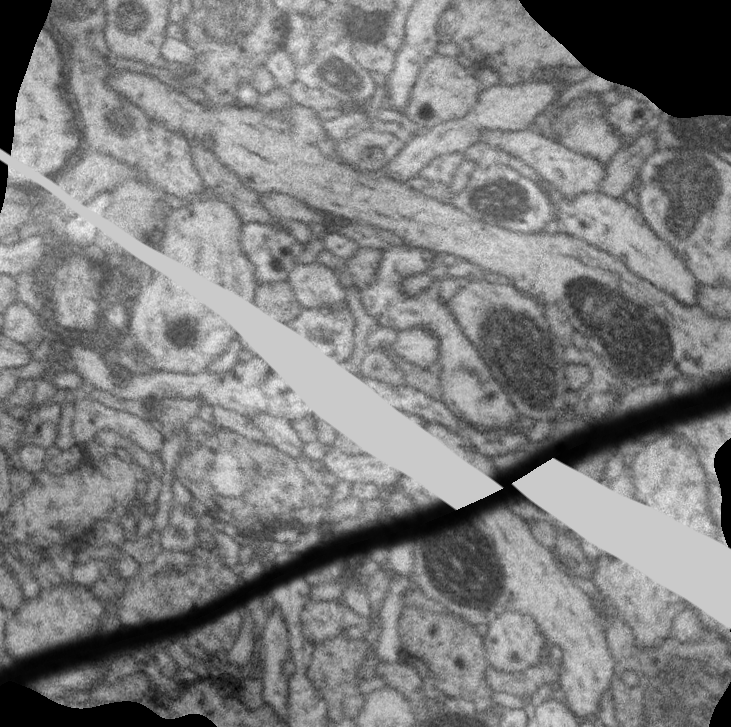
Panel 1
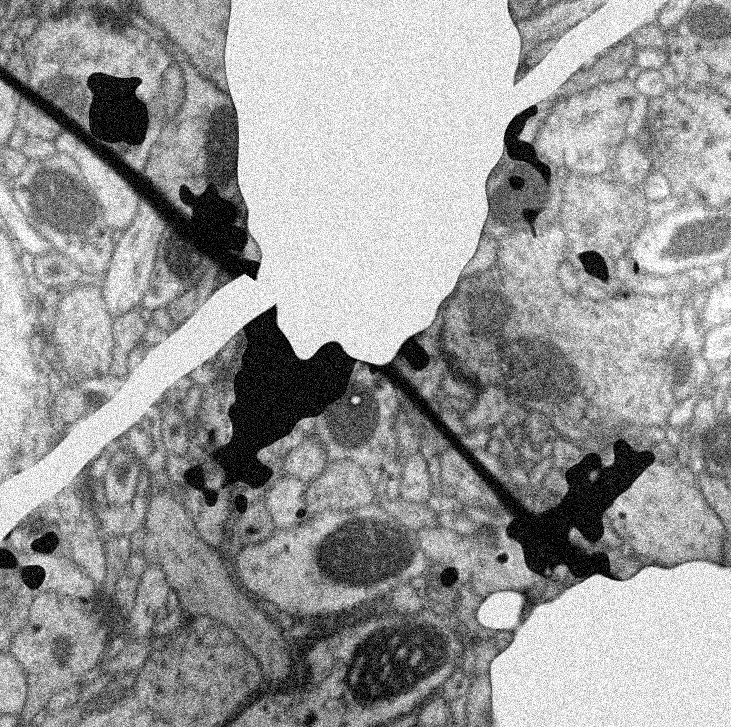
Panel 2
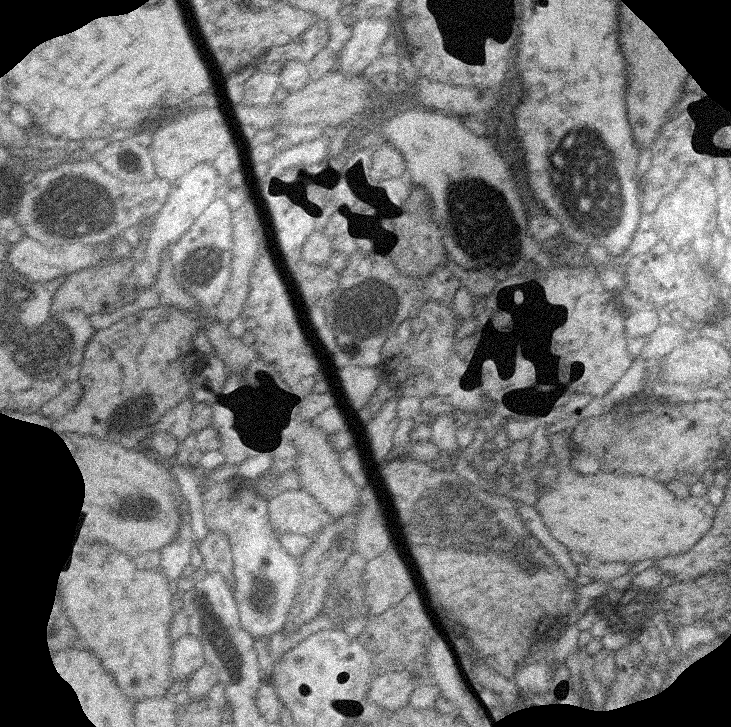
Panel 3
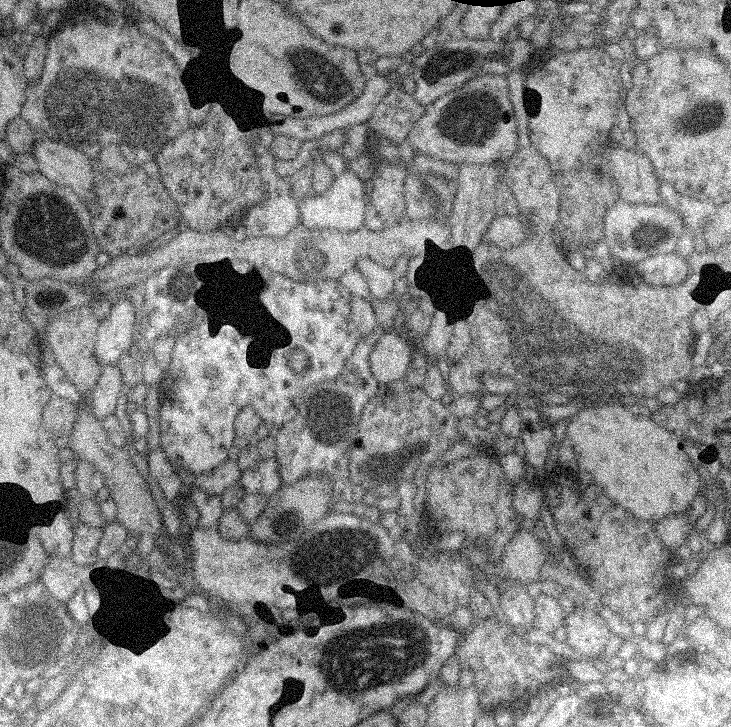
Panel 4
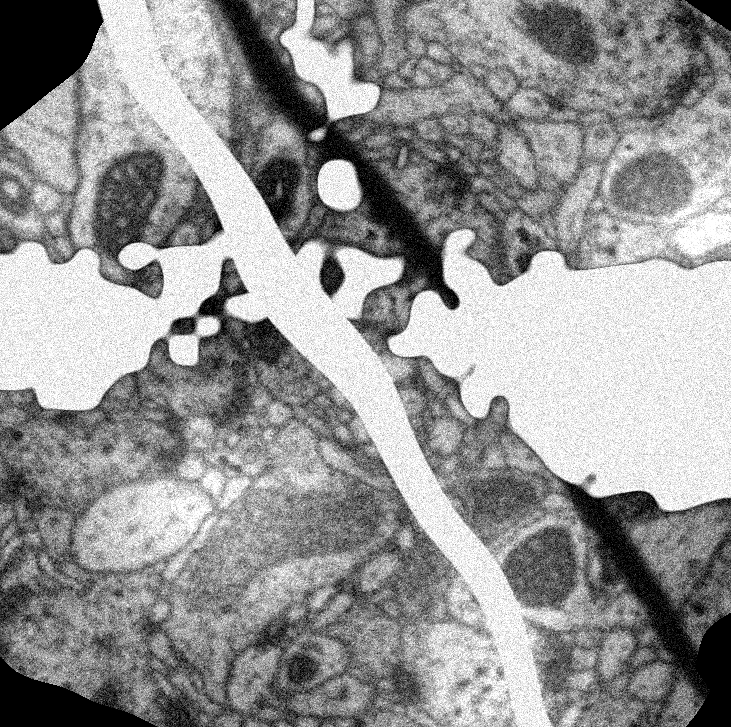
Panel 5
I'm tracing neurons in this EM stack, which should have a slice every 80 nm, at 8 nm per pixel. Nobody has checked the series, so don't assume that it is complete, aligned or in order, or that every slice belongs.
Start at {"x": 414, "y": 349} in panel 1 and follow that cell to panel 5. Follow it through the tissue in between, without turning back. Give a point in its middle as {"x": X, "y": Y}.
{"x": 394, "y": 364}

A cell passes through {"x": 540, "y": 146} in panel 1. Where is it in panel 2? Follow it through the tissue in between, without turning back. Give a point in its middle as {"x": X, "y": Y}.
{"x": 114, "y": 189}

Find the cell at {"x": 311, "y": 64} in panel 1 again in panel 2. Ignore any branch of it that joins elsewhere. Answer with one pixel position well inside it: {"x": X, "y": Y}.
{"x": 121, "y": 481}

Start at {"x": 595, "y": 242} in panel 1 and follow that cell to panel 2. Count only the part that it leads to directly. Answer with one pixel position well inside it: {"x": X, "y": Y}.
{"x": 129, "y": 276}

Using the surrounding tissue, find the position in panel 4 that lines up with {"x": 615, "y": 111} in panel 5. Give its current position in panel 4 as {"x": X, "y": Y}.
{"x": 7, "y": 300}

